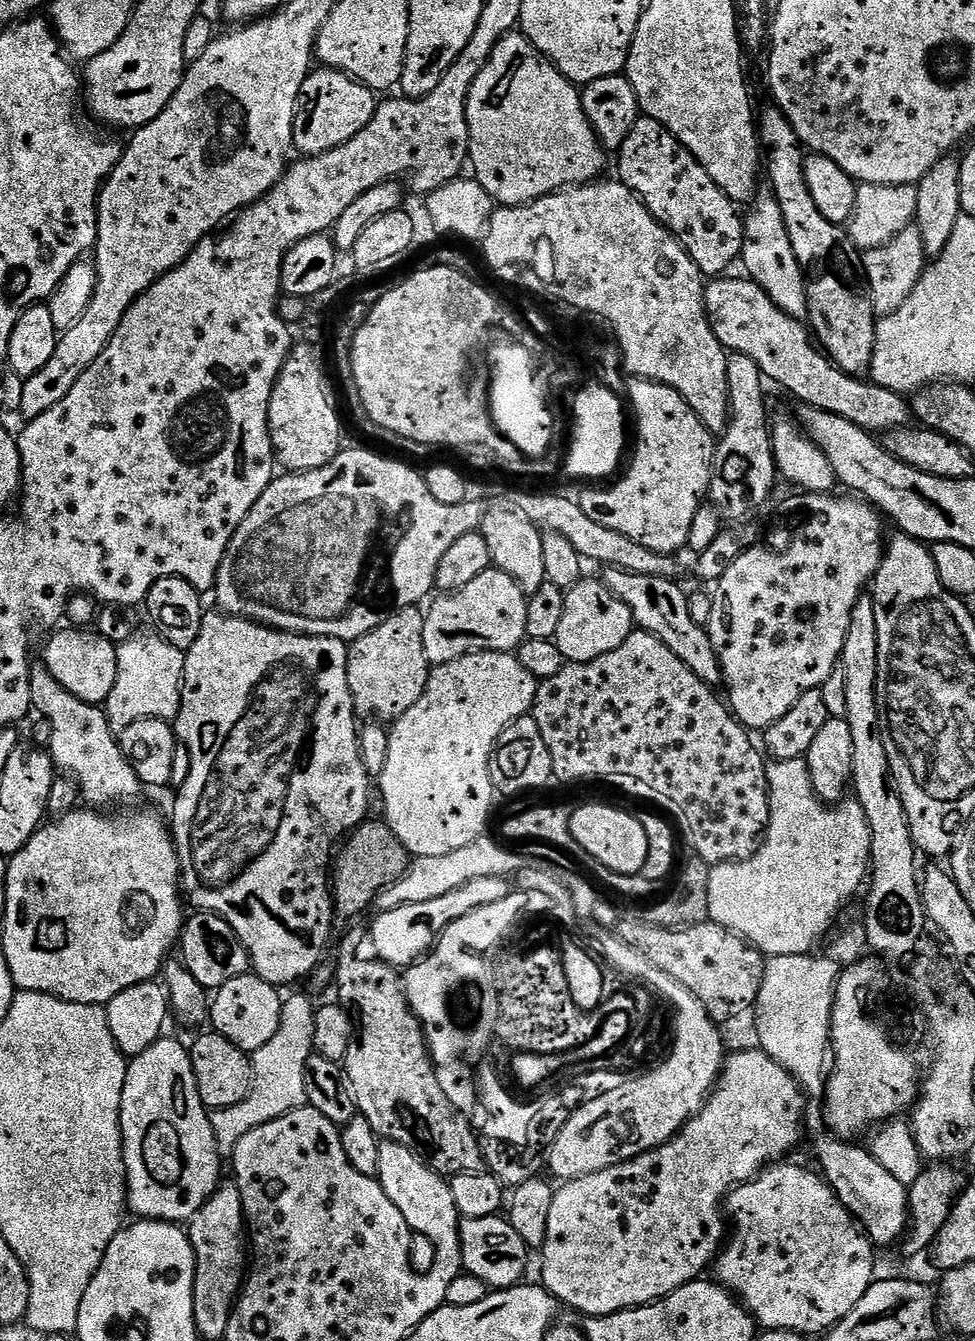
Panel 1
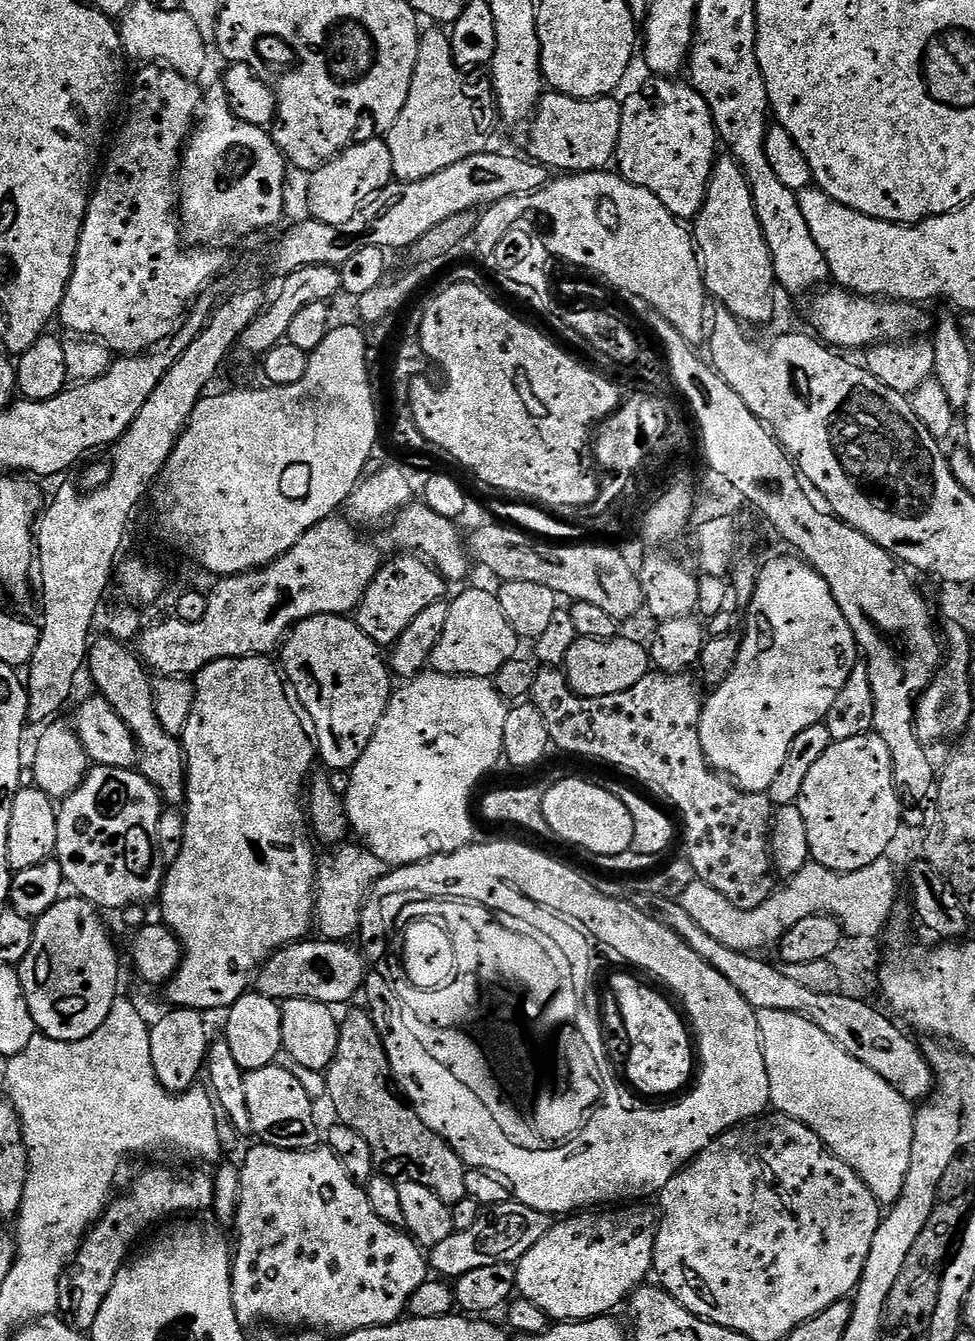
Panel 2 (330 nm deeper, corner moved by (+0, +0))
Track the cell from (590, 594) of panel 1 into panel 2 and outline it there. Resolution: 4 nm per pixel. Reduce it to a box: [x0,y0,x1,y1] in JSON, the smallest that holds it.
[562,638,650,698]

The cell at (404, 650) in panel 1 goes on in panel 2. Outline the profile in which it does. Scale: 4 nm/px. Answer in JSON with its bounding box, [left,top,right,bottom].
[354,554,449,646]

